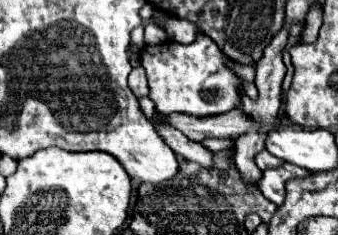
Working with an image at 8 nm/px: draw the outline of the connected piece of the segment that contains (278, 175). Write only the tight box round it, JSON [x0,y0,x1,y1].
[258,164,308,204]

